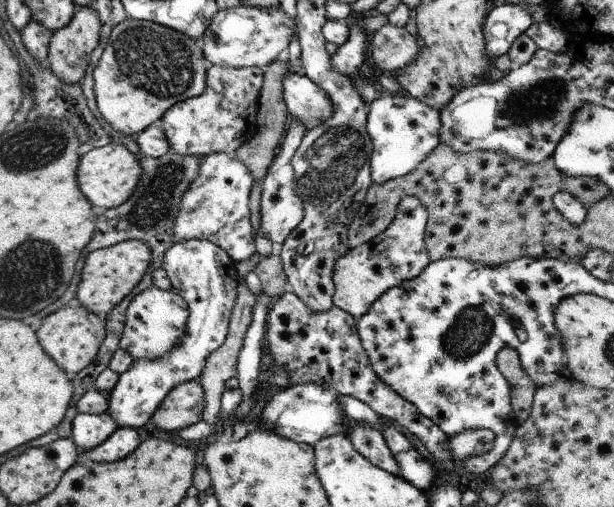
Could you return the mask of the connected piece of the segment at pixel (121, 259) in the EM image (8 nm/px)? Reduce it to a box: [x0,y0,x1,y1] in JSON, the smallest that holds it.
[75,240,151,315]

